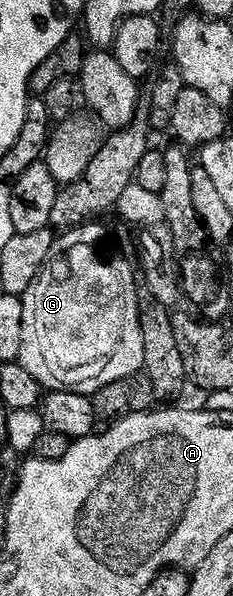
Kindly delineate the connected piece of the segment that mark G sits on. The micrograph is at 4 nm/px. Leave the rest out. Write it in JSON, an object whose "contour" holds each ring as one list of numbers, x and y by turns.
{"contour":[[91,221,59,234,54,240,52,253,42,267,41,273,36,277,36,281,32,281,32,285,26,290,25,295,21,296,24,309,24,337,18,358,22,367,28,369,28,373,32,373,32,377,36,377,36,381,46,389,77,389,83,393,93,393,112,381,120,381,129,375,139,374,144,365,144,337,140,337,140,313,138,312,140,287,139,284,134,284,135,268,134,271,130,268,130,263,124,256,113,255,110,252,110,239,106,236,105,229,97,227,97,225,97,222]]}

